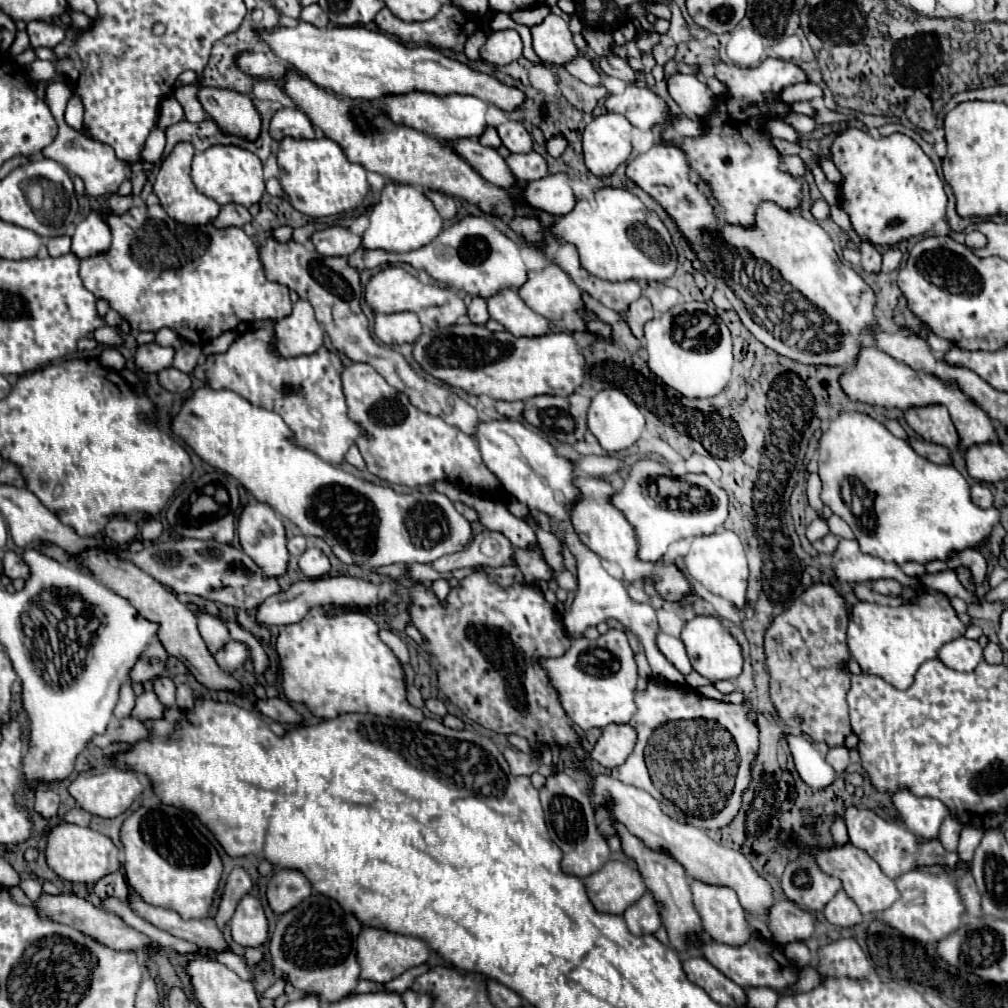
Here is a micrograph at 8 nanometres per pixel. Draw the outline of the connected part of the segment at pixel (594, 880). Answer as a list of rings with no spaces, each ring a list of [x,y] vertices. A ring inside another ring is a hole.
[[[607,861],[597,873],[585,879],[593,905],[603,913],[621,915],[647,891],[637,867],[623,861]]]

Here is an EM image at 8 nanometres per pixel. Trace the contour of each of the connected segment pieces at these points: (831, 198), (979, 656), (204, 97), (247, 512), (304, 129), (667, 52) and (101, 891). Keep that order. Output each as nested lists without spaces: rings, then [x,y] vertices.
[[[811,167],[811,173],[819,179],[819,191],[823,193],[825,201],[827,201],[829,205],[837,205],[837,203],[839,203],[839,185],[827,181],[825,173],[823,173],[821,169],[817,169],[817,167]]]
[[[959,637],[939,649],[939,661],[955,671],[973,671],[983,661],[983,647],[977,641]]]
[[[199,89],[199,101],[209,119],[217,121],[217,127],[223,133],[233,133],[255,141],[261,133],[261,117],[253,101],[237,91],[227,89]]]
[[[249,503],[239,517],[237,535],[239,535],[241,549],[259,565],[263,577],[281,577],[281,575],[287,573],[289,553],[287,553],[287,547],[285,547],[285,543],[287,543],[285,527],[283,527],[283,521],[277,517],[277,513],[269,505]]]
[[[285,107],[275,113],[271,121],[271,137],[275,141],[281,141],[283,137],[293,137],[293,139],[315,139],[315,129],[307,115],[295,107]]]
[[[661,41],[655,49],[653,49],[653,57],[655,57],[655,61],[657,61],[657,65],[665,65],[669,59],[673,59],[675,57],[675,51],[677,51],[677,47],[671,43],[671,41]]]
[[[121,871],[105,875],[95,883],[95,895],[101,899],[117,897],[119,901],[129,901],[129,885],[125,881],[125,875]]]

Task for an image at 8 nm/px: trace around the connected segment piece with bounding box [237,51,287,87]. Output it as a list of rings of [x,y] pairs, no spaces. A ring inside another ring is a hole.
[[[241,53],[241,57],[237,59],[237,65],[245,71],[245,73],[249,73],[249,75],[253,75],[253,77],[261,77],[261,79],[267,79],[267,77],[271,77],[279,87],[283,87],[283,75],[285,75],[285,71],[287,71],[287,67],[283,67],[283,65],[275,65],[275,63],[271,63],[267,57],[265,57],[265,53]]]

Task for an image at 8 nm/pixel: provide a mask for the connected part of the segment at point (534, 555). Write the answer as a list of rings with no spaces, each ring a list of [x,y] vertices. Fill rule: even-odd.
[[[527,547],[527,549],[513,549],[513,557],[517,557],[517,567],[523,573],[527,583],[533,583],[537,579],[551,581],[553,569],[547,565],[543,551],[539,547]]]

